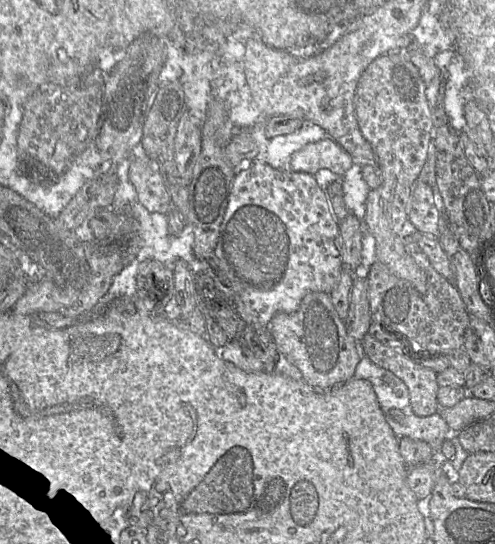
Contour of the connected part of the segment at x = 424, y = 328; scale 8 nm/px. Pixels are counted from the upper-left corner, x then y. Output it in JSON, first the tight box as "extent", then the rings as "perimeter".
{"extent":[368,235,470,354],"perimeter":[[[414,235],[403,238],[407,252],[425,271],[428,279],[426,293],[419,293],[410,283],[396,277],[386,265],[375,261],[368,272],[368,297],[371,323],[381,324],[386,330],[409,342],[418,341],[417,354],[445,354],[464,345],[464,335],[470,315],[453,281],[447,280],[431,265]]]}

